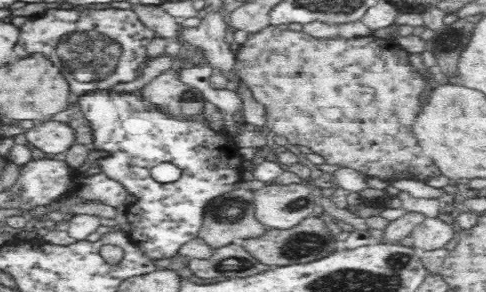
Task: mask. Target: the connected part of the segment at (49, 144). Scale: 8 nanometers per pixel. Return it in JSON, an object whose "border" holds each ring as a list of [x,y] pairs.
{"border":[[[43,121],[25,133],[27,142],[45,154],[61,154],[72,146],[73,130],[65,122]]]}

